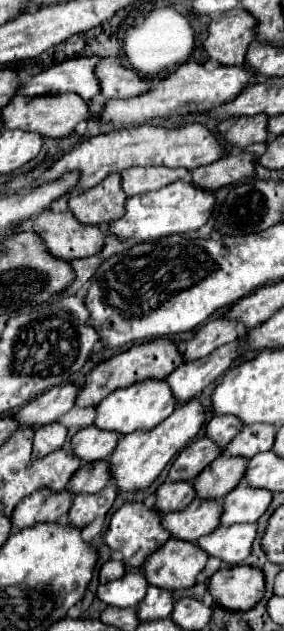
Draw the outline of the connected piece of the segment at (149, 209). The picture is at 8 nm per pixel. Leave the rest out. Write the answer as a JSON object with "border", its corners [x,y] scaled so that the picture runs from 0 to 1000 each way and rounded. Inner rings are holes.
{"border":[[[623,285],[553,304],[454,314],[440,330],[447,330],[447,339],[426,349],[384,355],[391,368],[412,371],[419,377],[553,380],[567,374],[651,371],[651,368],[680,368],[680,365],[701,365],[708,358],[722,358],[757,333],[757,307],[680,295],[680,288]]]}

